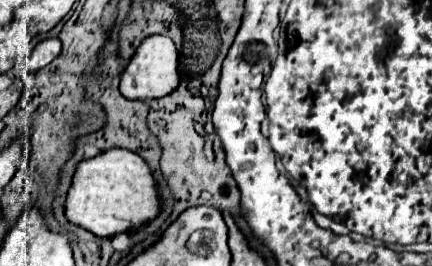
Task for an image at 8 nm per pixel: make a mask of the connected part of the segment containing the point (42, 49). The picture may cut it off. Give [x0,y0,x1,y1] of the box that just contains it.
[26,39,62,73]

